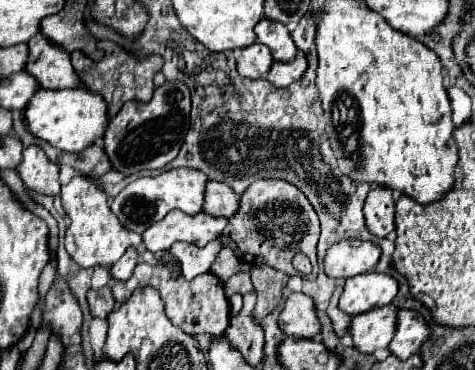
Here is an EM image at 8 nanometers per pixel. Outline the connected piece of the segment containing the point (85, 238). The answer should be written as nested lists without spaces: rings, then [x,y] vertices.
[[[78,174],[68,184],[62,186],[60,196],[62,196],[64,212],[70,218],[70,226],[66,230],[64,244],[66,244],[68,254],[72,256],[72,260],[78,266],[94,268],[94,266],[102,266],[102,264],[114,264],[114,262],[120,260],[120,256],[126,252],[128,246],[136,246],[140,250],[140,260],[146,264],[152,266],[165,264],[142,246],[140,234],[136,234],[132,230],[126,230],[126,226],[122,226],[118,222],[118,218],[112,214],[112,210],[108,206],[106,192],[94,180],[88,180],[86,176]]]

